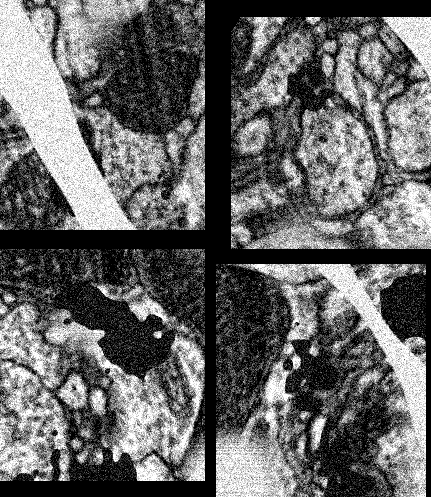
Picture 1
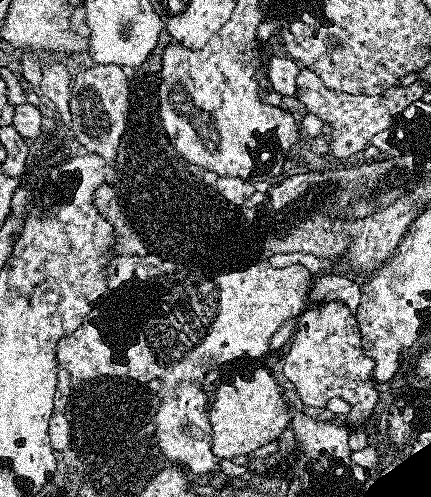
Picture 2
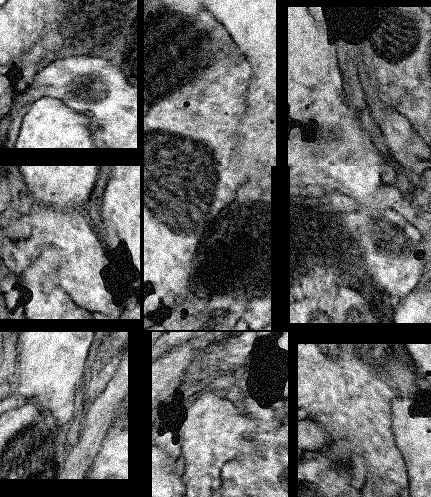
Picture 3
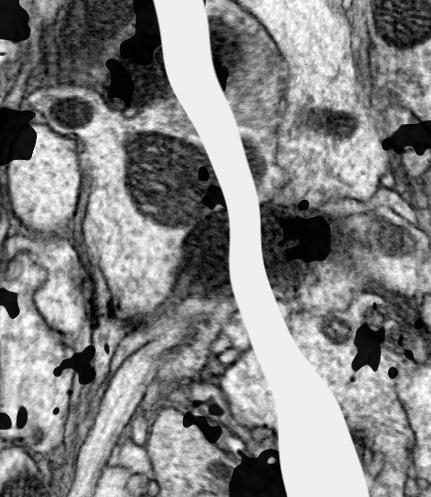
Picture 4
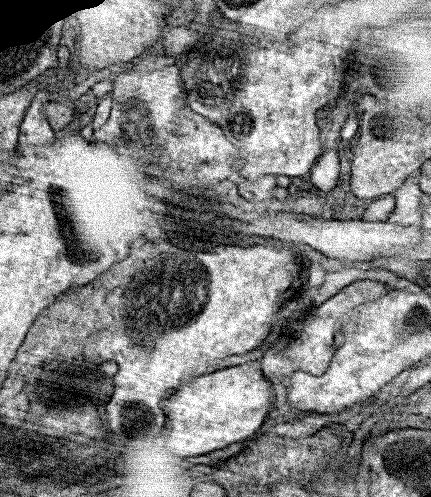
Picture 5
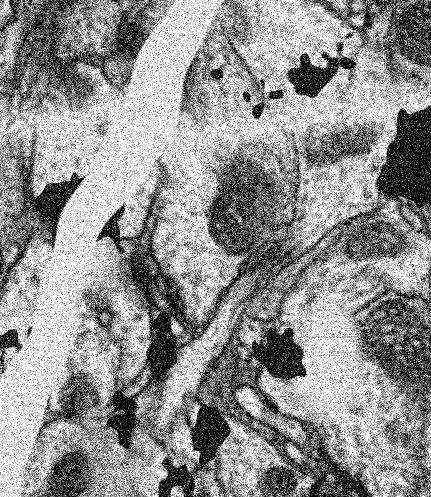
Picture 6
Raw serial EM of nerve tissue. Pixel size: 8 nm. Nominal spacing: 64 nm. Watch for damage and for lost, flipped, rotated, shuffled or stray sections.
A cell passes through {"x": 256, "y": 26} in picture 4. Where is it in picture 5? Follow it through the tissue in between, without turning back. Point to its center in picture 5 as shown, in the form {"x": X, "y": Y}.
{"x": 12, "y": 386}

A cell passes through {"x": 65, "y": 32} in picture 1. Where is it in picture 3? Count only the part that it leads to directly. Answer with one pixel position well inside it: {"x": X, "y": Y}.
{"x": 165, "y": 173}

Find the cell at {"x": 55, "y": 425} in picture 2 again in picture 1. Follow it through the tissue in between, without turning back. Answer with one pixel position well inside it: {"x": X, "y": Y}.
{"x": 199, "y": 99}

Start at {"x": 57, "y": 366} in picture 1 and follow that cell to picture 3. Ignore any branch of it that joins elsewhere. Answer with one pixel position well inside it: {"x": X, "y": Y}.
{"x": 214, "y": 436}

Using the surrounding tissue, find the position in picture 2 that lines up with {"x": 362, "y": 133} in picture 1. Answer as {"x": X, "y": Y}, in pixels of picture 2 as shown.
{"x": 304, "y": 396}

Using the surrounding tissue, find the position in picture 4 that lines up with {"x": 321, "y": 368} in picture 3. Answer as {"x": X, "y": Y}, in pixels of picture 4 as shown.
{"x": 330, "y": 352}

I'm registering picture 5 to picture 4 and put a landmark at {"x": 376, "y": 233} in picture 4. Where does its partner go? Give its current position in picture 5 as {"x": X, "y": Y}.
{"x": 136, "y": 125}

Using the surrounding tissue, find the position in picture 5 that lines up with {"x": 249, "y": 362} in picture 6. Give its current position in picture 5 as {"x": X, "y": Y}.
{"x": 286, "y": 186}

